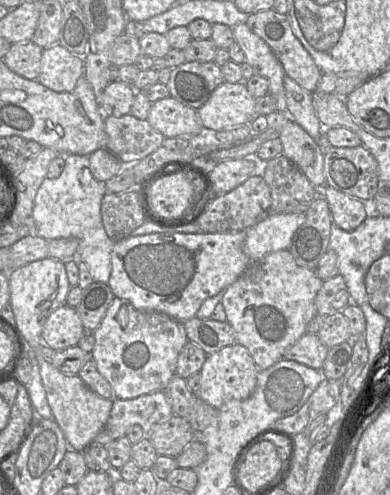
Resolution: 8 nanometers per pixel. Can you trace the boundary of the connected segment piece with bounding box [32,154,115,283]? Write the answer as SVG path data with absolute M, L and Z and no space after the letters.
M65 155L65 168L57 178L45 178L33 206L35 234L46 240L74 237L78 239L78 256L84 261L94 282L108 283L111 275L111 252L115 242L107 235L101 216L106 181L96 180L89 168L89 156Z

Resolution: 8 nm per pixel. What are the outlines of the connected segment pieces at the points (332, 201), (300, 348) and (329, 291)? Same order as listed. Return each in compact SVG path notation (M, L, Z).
M330 186L316 187L330 207L334 223L345 231L353 231L370 215L367 203Z
M304 334L284 353L283 359L293 360L308 367L321 370L328 347L317 334Z
M340 274L324 281L315 299L318 315L335 314L342 311L350 302L346 282Z

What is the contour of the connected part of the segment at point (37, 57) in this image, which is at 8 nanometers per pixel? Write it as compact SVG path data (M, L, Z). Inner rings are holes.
M32 41L15 43L2 60L14 73L29 80L36 80L40 73L42 53L43 48Z

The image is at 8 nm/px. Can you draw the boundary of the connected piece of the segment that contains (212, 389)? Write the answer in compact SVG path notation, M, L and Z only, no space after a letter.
M239 344L225 346L219 351L208 354L200 374L198 397L207 404L219 409L230 400L247 399L255 390L258 368L248 349Z

